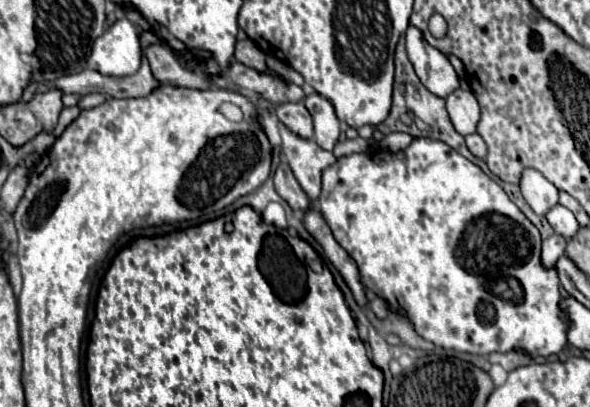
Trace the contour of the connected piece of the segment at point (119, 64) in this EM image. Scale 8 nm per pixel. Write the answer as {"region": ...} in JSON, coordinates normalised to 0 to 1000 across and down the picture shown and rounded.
{"region":[[[203,44],[193,64],[180,69],[169,93],[163,93],[149,157],[180,187],[220,187],[234,177],[237,143],[241,118],[234,74],[217,44]]]}

